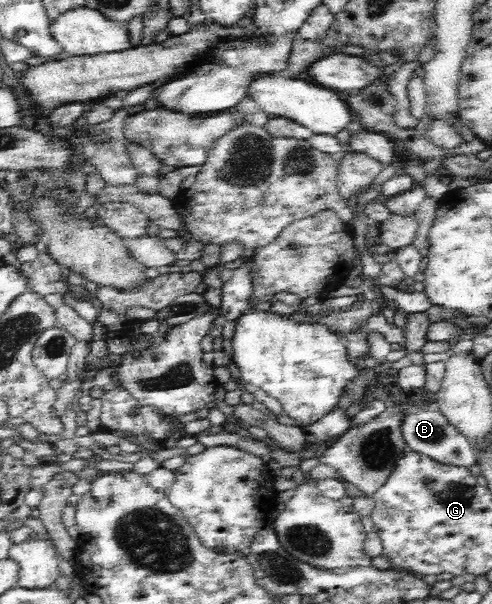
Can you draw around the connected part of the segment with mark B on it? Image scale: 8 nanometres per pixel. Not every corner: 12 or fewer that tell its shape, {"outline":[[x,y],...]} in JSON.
{"outline":[[435,403],[408,410],[407,448],[465,469],[472,442]]}

